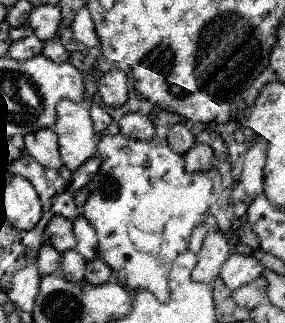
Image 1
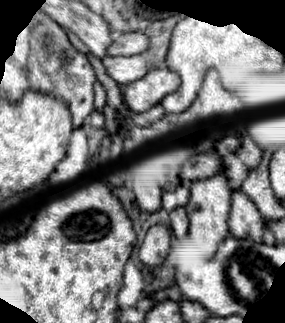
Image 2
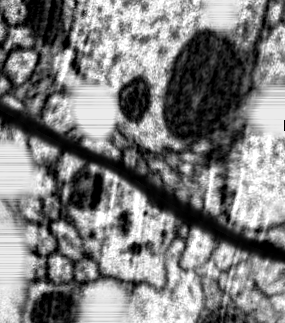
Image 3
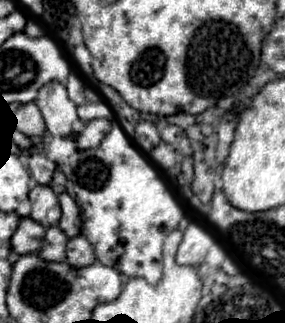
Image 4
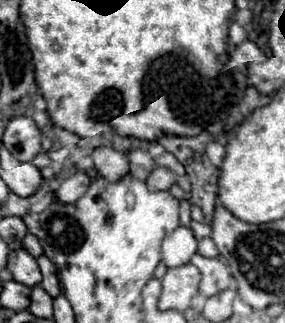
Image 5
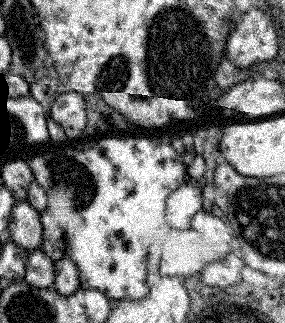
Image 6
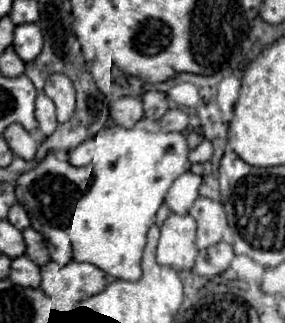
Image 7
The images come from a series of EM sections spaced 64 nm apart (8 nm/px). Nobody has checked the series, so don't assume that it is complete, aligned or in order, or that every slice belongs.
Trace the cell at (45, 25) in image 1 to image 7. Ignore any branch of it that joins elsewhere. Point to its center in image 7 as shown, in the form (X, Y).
(28, 41)

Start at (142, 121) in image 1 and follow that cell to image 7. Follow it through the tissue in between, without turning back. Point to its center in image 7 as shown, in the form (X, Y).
(128, 111)

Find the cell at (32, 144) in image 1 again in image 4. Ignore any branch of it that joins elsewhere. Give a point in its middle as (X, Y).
(26, 117)

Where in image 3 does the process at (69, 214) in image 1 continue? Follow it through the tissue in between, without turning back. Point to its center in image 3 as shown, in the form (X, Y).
(31, 210)

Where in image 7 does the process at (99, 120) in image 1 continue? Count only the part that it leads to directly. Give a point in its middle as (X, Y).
(45, 109)

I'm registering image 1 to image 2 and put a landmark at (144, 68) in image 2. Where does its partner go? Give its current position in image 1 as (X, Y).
(223, 276)

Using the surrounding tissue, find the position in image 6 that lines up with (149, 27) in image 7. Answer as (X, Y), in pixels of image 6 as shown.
(108, 66)

